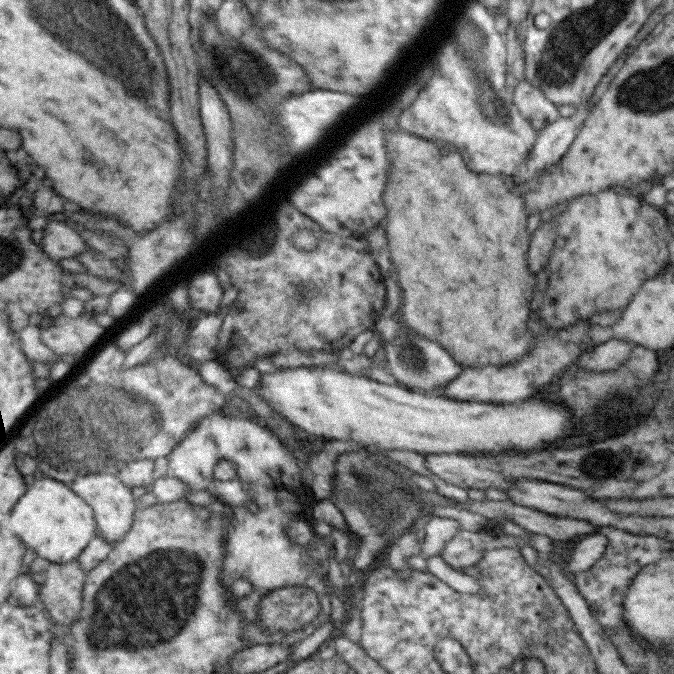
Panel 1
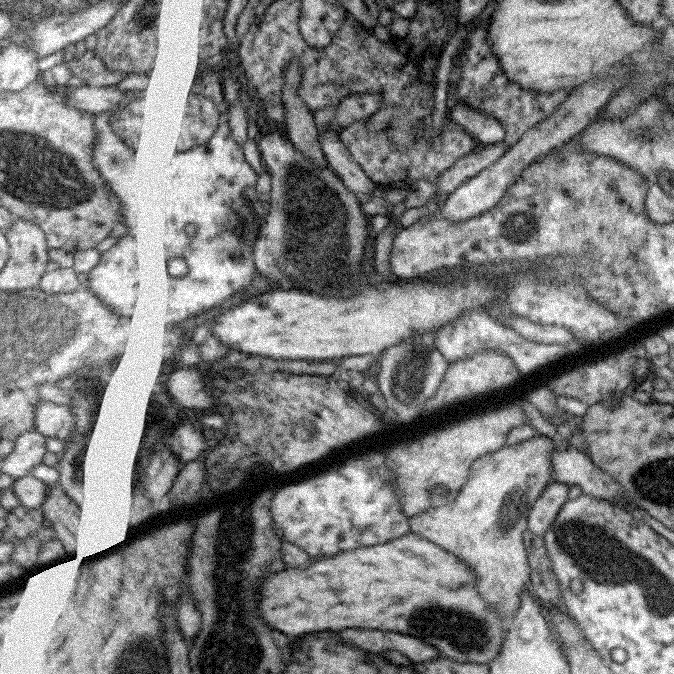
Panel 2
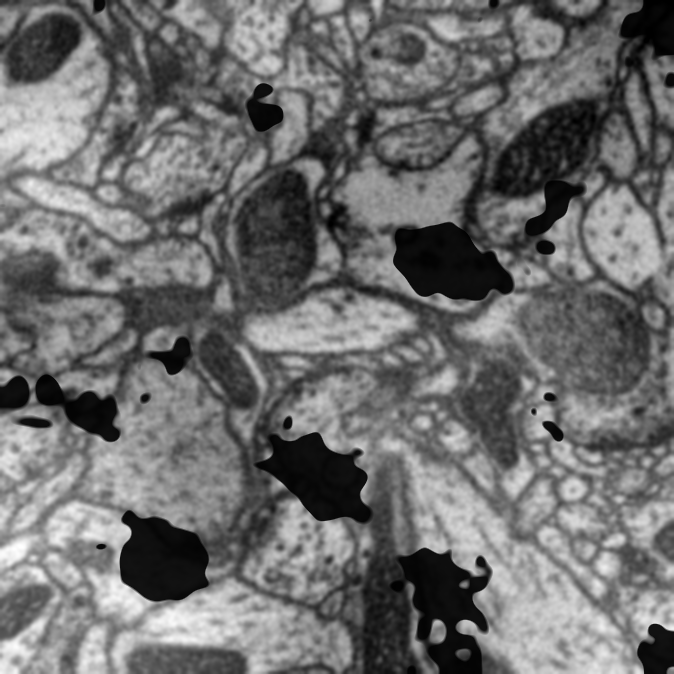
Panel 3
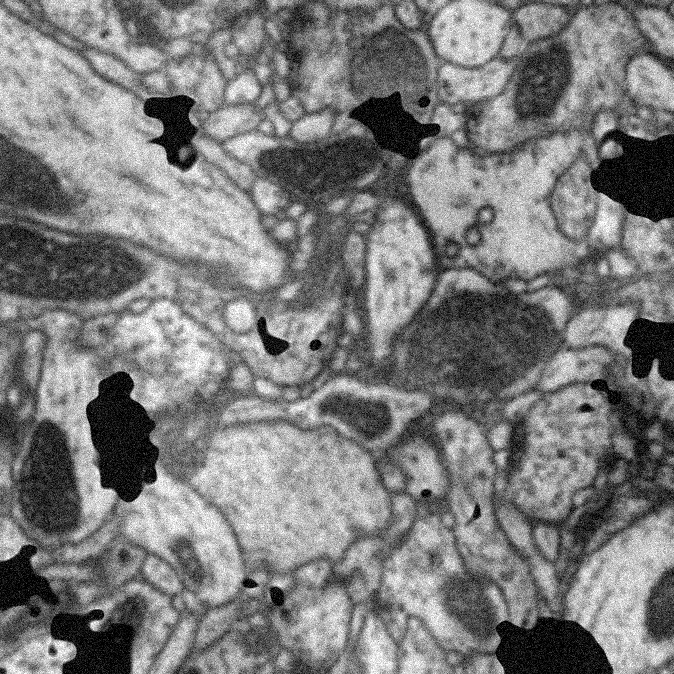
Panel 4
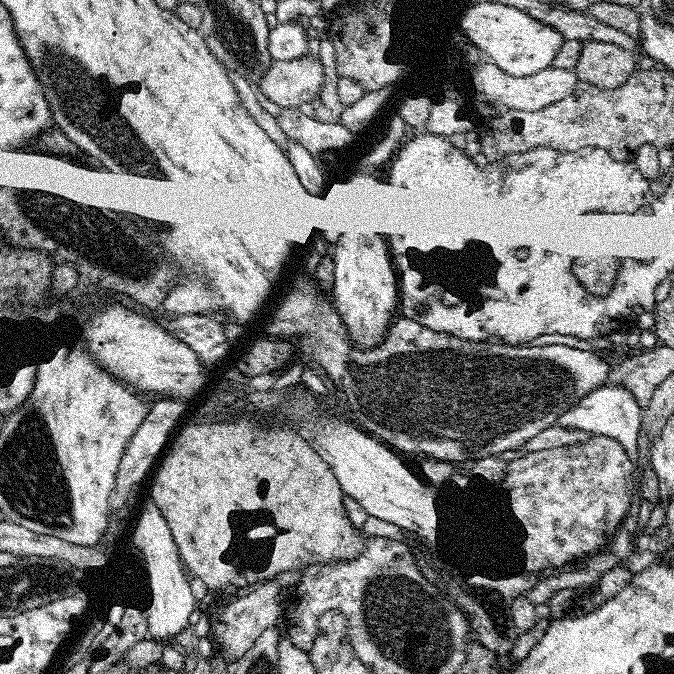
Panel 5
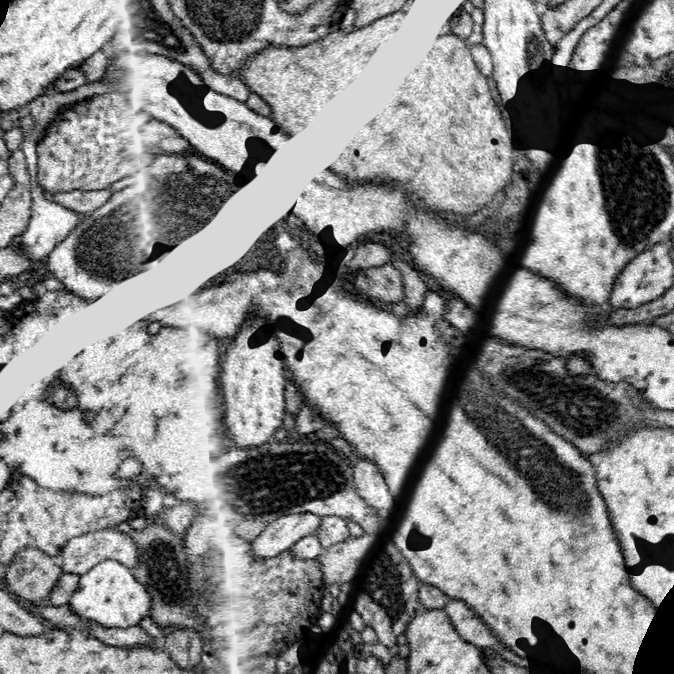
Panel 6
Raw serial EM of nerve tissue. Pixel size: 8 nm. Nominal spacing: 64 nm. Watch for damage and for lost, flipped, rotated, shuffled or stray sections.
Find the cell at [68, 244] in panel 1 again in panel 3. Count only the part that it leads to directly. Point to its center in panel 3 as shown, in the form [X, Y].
[673, 624]

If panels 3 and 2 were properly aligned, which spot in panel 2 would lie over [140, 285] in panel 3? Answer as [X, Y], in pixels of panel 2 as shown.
[478, 258]

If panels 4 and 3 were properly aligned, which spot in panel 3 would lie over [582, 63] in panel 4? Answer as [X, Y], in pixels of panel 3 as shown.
[561, 98]

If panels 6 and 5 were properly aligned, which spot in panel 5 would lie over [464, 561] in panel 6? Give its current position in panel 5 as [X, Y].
[158, 43]

